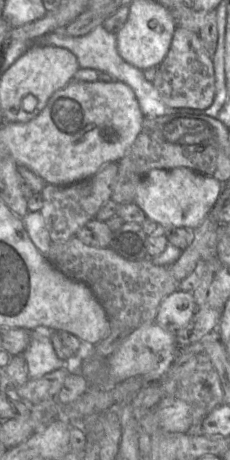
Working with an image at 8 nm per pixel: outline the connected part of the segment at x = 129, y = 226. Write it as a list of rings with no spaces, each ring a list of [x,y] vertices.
[[[124,223],[113,231],[108,248],[130,261],[140,261],[148,257],[146,240],[148,235],[139,223]]]

